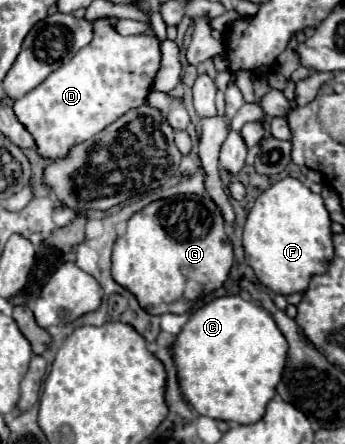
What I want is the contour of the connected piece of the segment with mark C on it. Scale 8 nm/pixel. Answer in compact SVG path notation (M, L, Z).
M222 296L198 308L184 324L174 348L184 398L198 414L236 424L254 424L264 416L286 358L288 342L274 318L260 304L242 296Z

